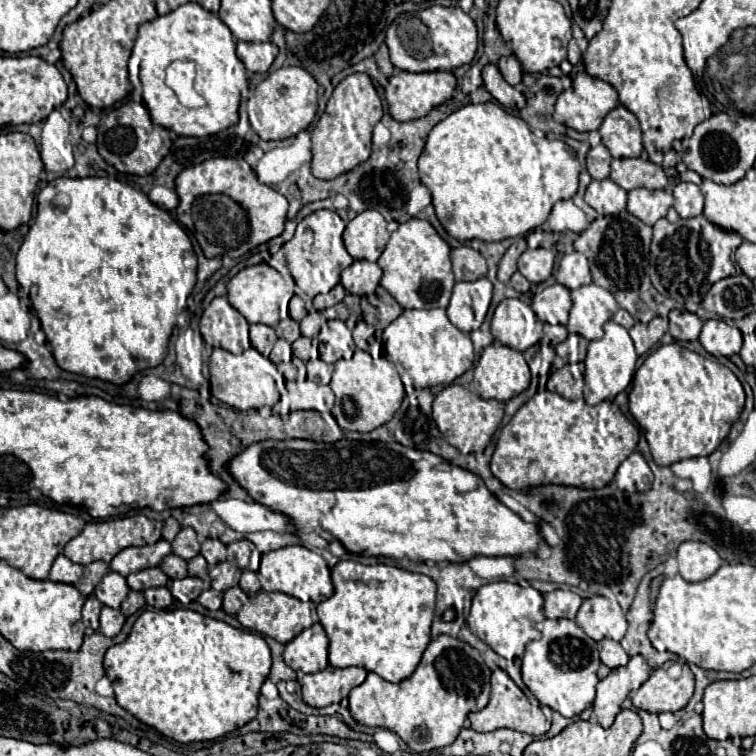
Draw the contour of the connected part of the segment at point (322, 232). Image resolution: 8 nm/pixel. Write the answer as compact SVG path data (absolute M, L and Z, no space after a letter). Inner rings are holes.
M329 209L315 211L299 221L293 239L289 239L279 251L273 254L273 257L277 258L277 266L273 269L279 271L279 275L283 277L285 285L293 291L293 295L312 300L311 297L319 293L329 293L339 283L339 273L353 263L353 257L347 253L341 239L343 229L345 223L335 211Z

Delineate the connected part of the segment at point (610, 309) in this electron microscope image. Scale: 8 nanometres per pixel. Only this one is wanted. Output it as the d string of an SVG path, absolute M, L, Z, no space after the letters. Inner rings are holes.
M591 283L571 291L571 299L573 299L573 307L569 313L567 331L577 333L589 341L601 339L603 325L619 309L615 297L607 289Z

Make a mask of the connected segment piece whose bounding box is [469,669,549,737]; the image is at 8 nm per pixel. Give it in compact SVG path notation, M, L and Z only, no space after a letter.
M495 669L493 675L491 675L491 699L489 699L489 705L485 709L477 711L477 713L469 713L469 721L471 721L471 727L475 731L479 731L479 733L487 733L487 731L499 729L499 727L507 727L507 729L529 733L533 737L541 737L543 733L549 731L549 723L547 723L543 711L529 703L525 693L513 683L513 679L503 669Z

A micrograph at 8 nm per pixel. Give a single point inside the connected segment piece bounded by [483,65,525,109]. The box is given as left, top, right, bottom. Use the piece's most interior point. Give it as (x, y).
(511, 97)

